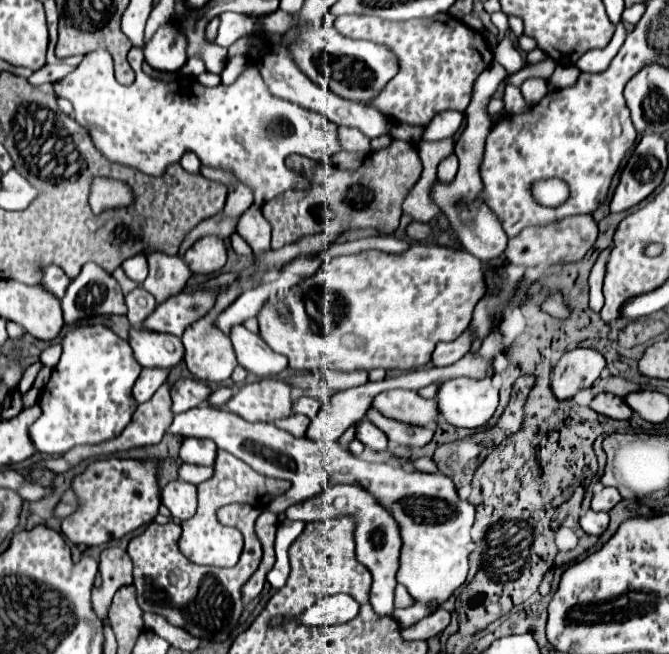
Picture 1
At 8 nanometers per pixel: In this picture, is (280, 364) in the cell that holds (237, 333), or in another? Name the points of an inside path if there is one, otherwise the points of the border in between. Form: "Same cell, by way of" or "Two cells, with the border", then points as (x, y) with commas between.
Same cell, by way of (254, 359)

